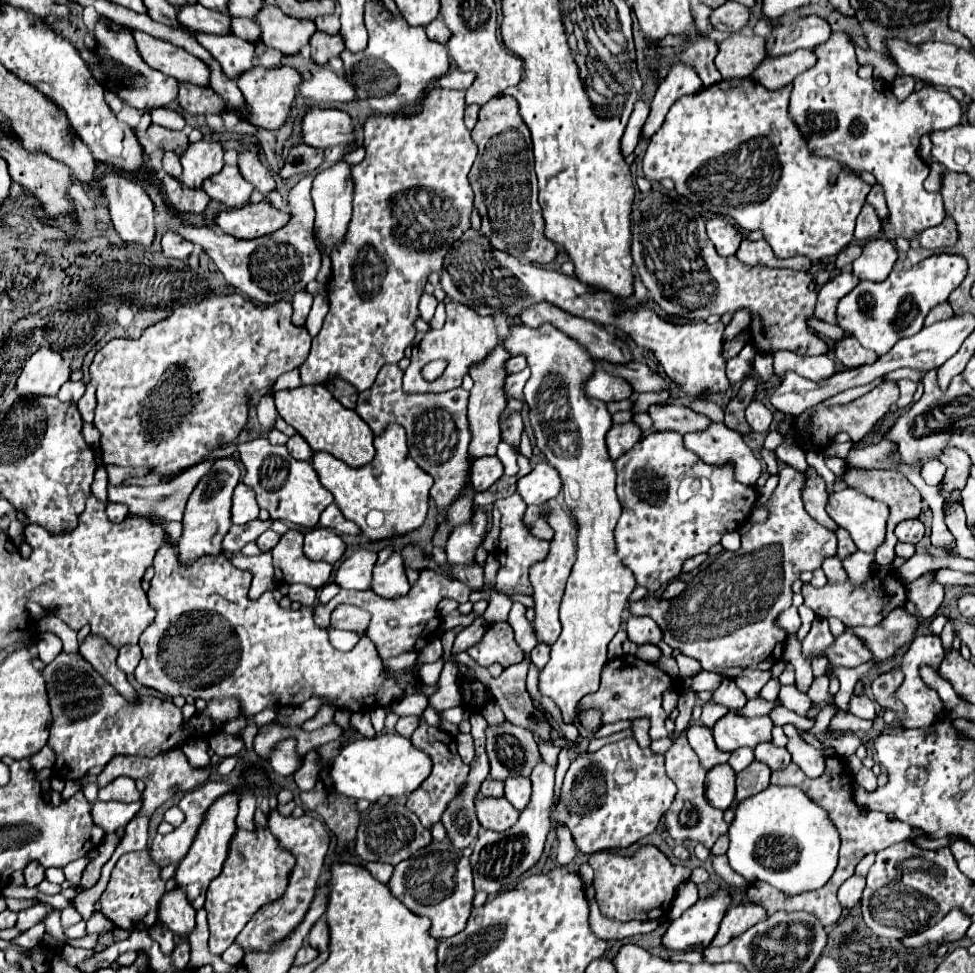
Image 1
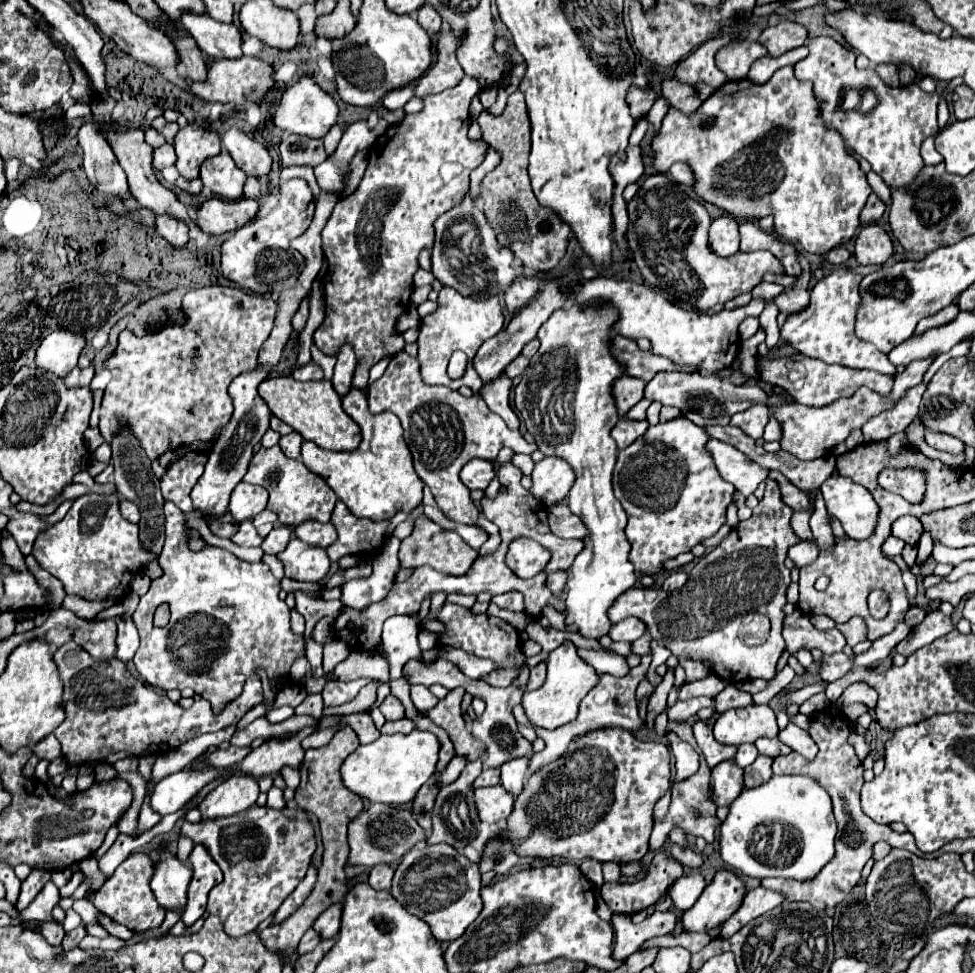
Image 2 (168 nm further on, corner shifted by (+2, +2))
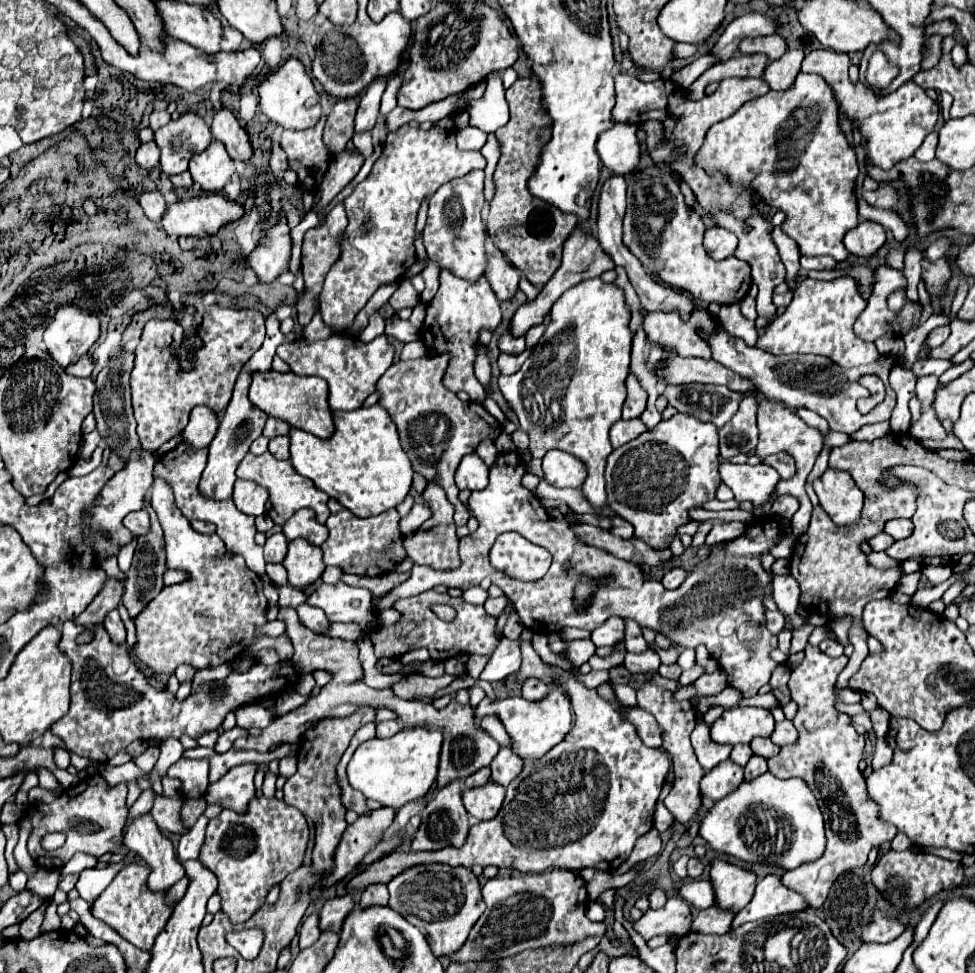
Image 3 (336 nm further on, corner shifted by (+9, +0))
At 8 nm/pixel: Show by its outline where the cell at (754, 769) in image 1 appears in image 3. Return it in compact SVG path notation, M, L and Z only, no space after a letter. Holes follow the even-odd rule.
M753 755L749 759L749 763L745 765L745 781L753 781L755 777L763 775L765 771L767 771L767 761L763 757L759 757L759 755Z

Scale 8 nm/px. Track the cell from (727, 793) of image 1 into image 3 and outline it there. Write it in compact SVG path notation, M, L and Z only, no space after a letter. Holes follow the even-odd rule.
M731 759L719 763L713 771L705 773L701 779L701 793L711 801L721 801L725 795L733 793L743 781L743 767L735 765Z

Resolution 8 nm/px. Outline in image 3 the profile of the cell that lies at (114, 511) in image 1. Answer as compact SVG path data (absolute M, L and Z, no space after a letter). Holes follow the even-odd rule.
M145 509L141 511L131 511L125 519L123 519L123 525L133 531L133 535L143 535L149 531L149 515Z

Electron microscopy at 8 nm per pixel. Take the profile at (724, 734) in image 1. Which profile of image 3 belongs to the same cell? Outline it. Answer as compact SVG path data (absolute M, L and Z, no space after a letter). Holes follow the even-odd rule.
M733 707L711 725L711 739L721 745L751 743L755 737L771 737L773 727L775 721L771 711L759 707Z

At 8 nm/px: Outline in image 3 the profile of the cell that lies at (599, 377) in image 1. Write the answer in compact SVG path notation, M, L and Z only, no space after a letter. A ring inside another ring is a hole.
M629 373L625 385L627 385L627 399L623 403L623 419L635 419L645 409L647 393L639 385L639 381L637 381L637 377L633 373Z

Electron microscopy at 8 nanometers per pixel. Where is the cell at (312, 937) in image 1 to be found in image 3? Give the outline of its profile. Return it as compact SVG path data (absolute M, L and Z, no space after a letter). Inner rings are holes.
M343 895L343 897L335 897L325 901L325 905L319 911L319 927L321 931L333 931L339 933L343 919L347 917L347 913L353 909L353 897L351 895Z

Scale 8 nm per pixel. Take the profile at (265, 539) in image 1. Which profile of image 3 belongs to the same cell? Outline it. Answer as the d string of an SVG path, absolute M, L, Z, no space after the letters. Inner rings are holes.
M273 533L271 537L267 537L263 549L265 549L265 561L267 563L281 563L283 557L287 555L287 537L283 533Z

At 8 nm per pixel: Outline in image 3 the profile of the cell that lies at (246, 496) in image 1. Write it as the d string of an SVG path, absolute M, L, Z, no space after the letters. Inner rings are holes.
M237 479L233 487L233 503L237 509L245 515L263 515L265 513L265 501L267 501L267 491L251 481Z

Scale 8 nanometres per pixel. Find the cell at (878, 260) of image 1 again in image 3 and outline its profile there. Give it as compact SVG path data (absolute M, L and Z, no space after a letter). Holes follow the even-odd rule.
M861 221L845 235L845 247L855 257L873 257L885 243L885 229L873 221Z

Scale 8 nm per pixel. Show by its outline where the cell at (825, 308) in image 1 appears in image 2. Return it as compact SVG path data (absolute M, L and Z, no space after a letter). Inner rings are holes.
M840 267L822 277L810 291L808 307L788 315L786 323L780 329L780 339L798 353L822 359L826 363L836 363L850 369L874 369L878 373L896 375L896 365L888 361L888 355L874 345L858 339L854 333L856 311L860 305L860 281L862 275L846 267Z

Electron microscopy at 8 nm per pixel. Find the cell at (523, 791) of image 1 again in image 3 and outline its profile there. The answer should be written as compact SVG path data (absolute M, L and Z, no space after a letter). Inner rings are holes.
M501 747L495 759L491 761L491 779L503 787L507 787L523 769L523 759L519 755L513 755L509 747Z

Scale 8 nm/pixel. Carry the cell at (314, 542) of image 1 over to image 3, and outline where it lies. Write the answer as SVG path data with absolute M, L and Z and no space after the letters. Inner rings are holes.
M311 509L297 511L297 515L283 525L283 533L289 541L301 537L313 545L321 545L327 539L327 527L315 521L315 513Z

